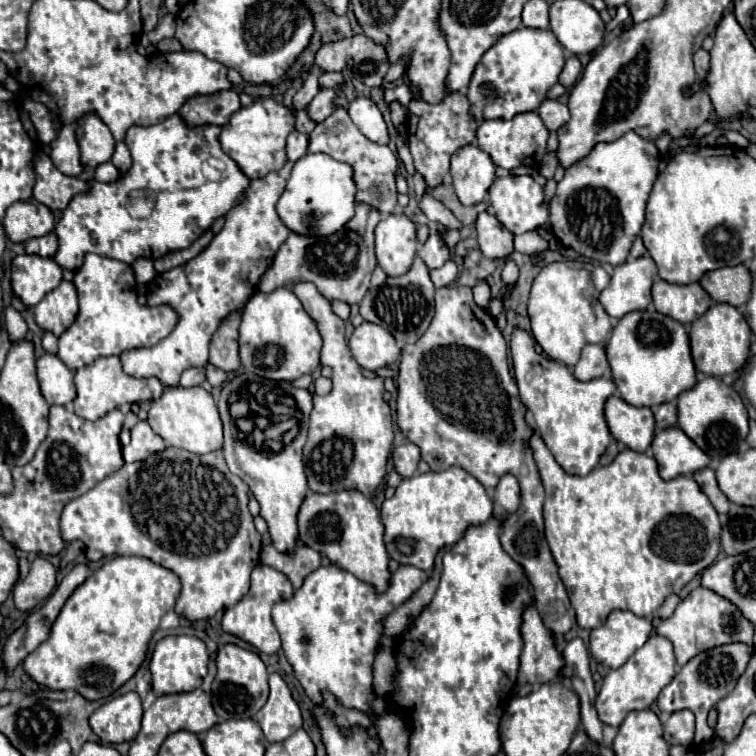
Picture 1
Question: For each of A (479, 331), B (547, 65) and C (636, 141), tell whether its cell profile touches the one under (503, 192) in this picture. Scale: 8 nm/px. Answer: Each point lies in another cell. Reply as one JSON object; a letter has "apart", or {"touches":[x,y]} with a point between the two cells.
{"A":"apart","B":"apart","C":{"touches":[548,214]}}

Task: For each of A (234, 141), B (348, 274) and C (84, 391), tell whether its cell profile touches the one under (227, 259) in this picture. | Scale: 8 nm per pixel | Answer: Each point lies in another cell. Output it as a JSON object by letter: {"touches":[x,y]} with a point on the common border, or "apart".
{"A":{"touches":[264,175]},"B":{"touches":[272,261]},"C":{"touches":[139,378]}}

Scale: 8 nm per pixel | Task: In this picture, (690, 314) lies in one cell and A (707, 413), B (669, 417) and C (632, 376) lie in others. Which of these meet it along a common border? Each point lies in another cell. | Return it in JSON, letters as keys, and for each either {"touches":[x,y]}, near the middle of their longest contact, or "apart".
{"A":"apart","B":"apart","C":{"touches":[669,316]}}

